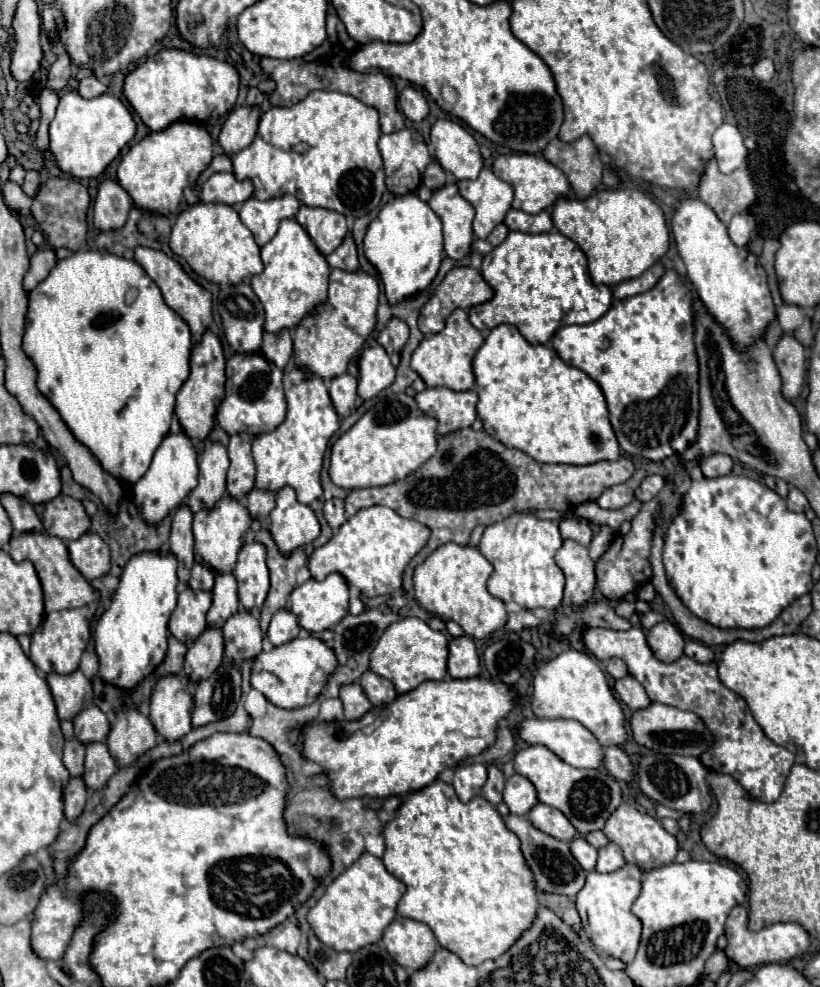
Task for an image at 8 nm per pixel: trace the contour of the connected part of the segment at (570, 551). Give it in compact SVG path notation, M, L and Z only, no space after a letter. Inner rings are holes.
M564 540L562 548L556 552L556 564L566 576L562 604L566 606L586 604L592 598L596 586L596 572L588 556L588 548L574 540Z

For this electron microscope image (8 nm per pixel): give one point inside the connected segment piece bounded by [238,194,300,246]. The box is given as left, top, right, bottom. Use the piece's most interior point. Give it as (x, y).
(261, 217)

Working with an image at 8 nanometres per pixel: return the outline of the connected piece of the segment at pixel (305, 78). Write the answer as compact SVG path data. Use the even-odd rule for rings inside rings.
M328 14L326 18L326 40L314 48L310 54L294 58L294 60L274 60L274 58L262 58L260 66L264 74L276 82L276 90L268 94L270 104L274 106L292 106L298 100L302 100L312 90L336 90L342 94L352 94L354 98L362 100L364 104L374 106L380 112L380 126L384 134L392 134L396 130L404 128L404 116L398 112L396 106L396 86L390 76L376 72L376 74L360 74L348 68L348 58L358 50L358 44L348 36L342 20L336 14Z

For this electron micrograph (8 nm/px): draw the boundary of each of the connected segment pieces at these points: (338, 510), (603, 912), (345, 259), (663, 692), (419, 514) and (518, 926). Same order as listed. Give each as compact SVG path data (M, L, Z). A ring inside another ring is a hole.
M328 500L324 502L324 518L330 524L330 528L336 532L336 528L340 528L340 524L344 524L346 516L344 516L344 500Z
M626 864L620 870L610 872L610 874L600 874L592 870L588 872L586 884L578 892L578 898L576 898L576 908L580 916L588 920L598 952L602 956L620 958L626 964L634 960L638 942L640 942L640 932L642 932L640 920L630 912L632 902L640 894L640 880L642 880L642 872L634 864Z
M348 234L344 238L344 242L326 258L326 262L332 268L344 268L348 272L356 272L358 270L358 252L356 252L356 244L352 234Z
M634 626L626 632L606 630L606 628L588 628L584 632L584 644L598 660L608 660L614 656L622 658L626 662L630 674L646 688L650 700L656 700L662 704L672 704L680 710L690 710L702 718L702 722L706 724L706 728L718 742L700 754L700 762L708 770L720 772L720 774L730 774L734 780L738 780L738 784L754 800L760 800L760 802L778 800L784 780L786 780L790 768L794 766L794 754L764 736L764 732L758 726L758 722L754 720L746 700L740 698L736 692L728 690L720 682L714 662L700 664L688 656L680 656L672 664L660 662L652 654L652 650L646 642L644 630L638 626Z
M464 428L460 432L440 436L436 454L404 480L380 488L350 490L346 496L346 516L354 516L362 508L382 504L396 510L400 516L412 518L430 528L426 546L408 562L402 576L404 590L412 592L414 568L446 542L466 546L476 524L488 526L524 510L574 510L582 502L598 500L606 488L626 482L632 478L634 470L632 460L626 456L588 466L538 464L522 450L506 448L484 430L474 432L472 428Z
M436 780L402 800L394 818L386 822L382 836L386 842L382 862L392 876L406 884L396 912L404 918L426 922L438 944L456 952L464 964L476 966L500 958L536 918L536 908L540 906L538 892L536 884L532 884L532 872L528 872L524 856L520 856L520 840L508 832L502 816L482 796L464 804L450 784Z

